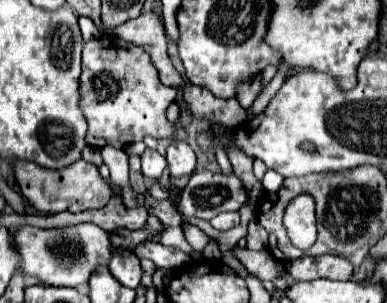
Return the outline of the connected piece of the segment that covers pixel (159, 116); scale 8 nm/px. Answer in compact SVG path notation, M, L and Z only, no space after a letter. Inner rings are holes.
M99 38L83 44L83 72L79 78L79 106L85 114L85 120L89 124L85 142L93 148L103 146L115 146L125 148L133 142L143 140L143 136L153 138L173 138L175 126L165 118L167 106L175 100L177 90L163 86L155 66L149 60L149 54L143 48L135 48L131 44L125 44L119 38Z

